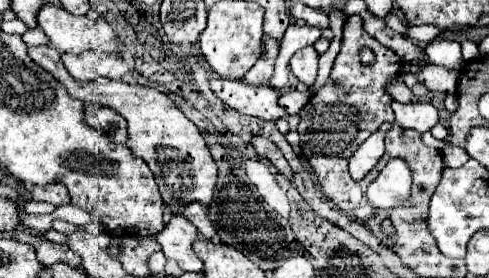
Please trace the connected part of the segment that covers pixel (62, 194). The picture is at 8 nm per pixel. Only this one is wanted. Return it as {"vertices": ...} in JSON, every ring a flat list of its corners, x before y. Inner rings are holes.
{"vertices":[[52,182,46,186,34,186,32,200,42,200,42,202,50,202,54,206,62,206,62,204,70,202,70,196,68,196,68,190,64,184]]}

